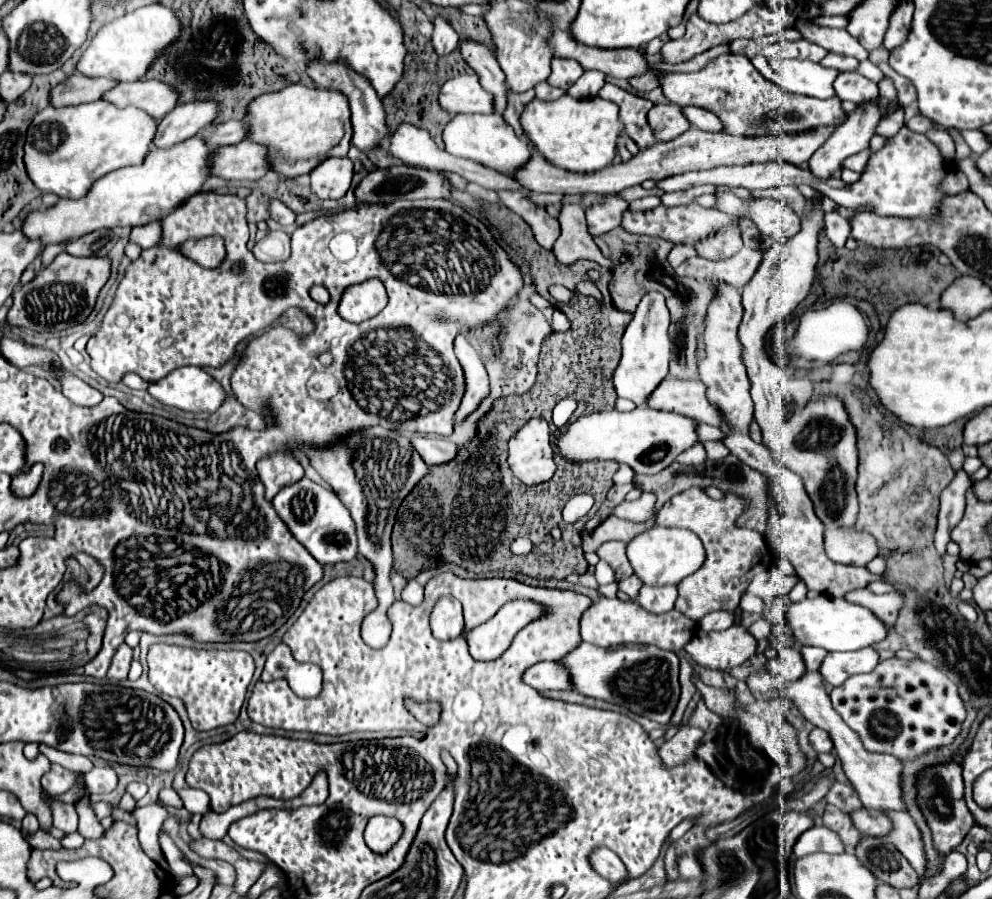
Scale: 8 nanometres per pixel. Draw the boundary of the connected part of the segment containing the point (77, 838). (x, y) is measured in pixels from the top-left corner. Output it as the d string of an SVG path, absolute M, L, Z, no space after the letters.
M74 832L60 839L60 842L64 848L76 849L84 844L85 839L78 832Z

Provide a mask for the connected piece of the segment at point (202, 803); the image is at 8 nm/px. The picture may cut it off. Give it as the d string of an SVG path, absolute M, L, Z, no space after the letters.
M182 788L182 790L178 790L178 796L182 798L182 802L184 802L184 806L190 814L204 814L206 810L210 810L208 794L202 792L202 790Z

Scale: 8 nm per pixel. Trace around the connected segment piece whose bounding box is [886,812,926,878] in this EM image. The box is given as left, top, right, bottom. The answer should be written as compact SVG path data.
M886 812L886 814L894 824L894 830L890 832L890 836L886 836L886 840L890 840L906 856L906 860L922 878L926 874L926 852L916 822L908 812Z

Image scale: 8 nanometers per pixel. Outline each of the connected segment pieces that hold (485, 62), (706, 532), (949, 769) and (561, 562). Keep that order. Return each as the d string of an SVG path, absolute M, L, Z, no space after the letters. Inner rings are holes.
M468 38L460 44L460 54L468 62L468 66L476 72L484 90L488 90L494 96L494 112L498 112L498 114L504 112L508 86L506 86L504 72L496 60L494 50L482 42Z
M688 488L664 504L656 516L658 526L688 528L702 540L706 548L706 562L696 574L690 574L678 584L678 600L674 608L692 620L702 620L714 610L736 610L740 596L748 588L748 572L760 562L760 552L766 548L764 538L746 528L738 528L734 520L744 512L746 504L734 494L726 494L724 500L712 500L700 488Z
M950 762L946 766L934 766L918 774L918 804L926 816L934 844L940 854L948 854L954 846L958 846L968 834L968 830L976 824L964 802L962 768L956 762Z
M480 200L482 206L482 216L490 222L492 228L496 228L500 232L500 238L512 248L516 250L524 262L528 262L530 270L528 274L534 280L536 292L540 296L544 296L546 300L550 300L558 310L562 310L566 314L566 318L570 320L570 330L566 332L552 332L544 338L542 344L542 354L540 354L540 378L534 384L534 388L530 392L526 392L524 396L506 396L496 400L496 404L492 406L492 410L480 418L478 422L478 430L476 436L460 446L458 454L438 466L430 466L428 468L428 476L424 476L424 480L420 480L420 484L416 484L416 488L404 498L404 504L400 504L398 514L396 514L396 524L392 528L392 552L394 552L394 570L404 574L406 580L412 580L418 576L420 570L428 568L428 564L438 564L438 562L454 562L458 560L458 564L470 572L494 572L494 570L516 570L522 574L528 574L532 578L566 578L568 574L584 574L588 568L588 562L584 558L582 552L582 528L584 524L598 512L598 508L604 504L608 490L612 488L612 476L618 470L618 464L614 460L590 460L584 464L572 464L570 460L564 460L564 456L558 456L558 470L556 474L544 482L542 486L524 486L520 484L520 480L516 480L516 476L512 476L508 462L506 462L506 444L512 438L512 434L516 434L530 418L534 416L542 416L542 418L552 418L552 408L566 396L574 398L578 402L576 408L576 418L586 414L586 412L606 412L606 410L614 410L614 402L616 402L616 390L612 384L612 372L616 370L618 362L620 362L620 336L624 334L624 328L628 326L628 320L632 320L632 314L626 314L618 308L614 308L610 294L608 294L608 282L612 278L610 272L606 272L606 268L598 266L596 262L588 262L588 260L578 260L576 264L564 266L560 264L552 252L540 248L528 228L528 224L512 214L506 206L502 204L492 204L486 200ZM594 268L600 272L600 280L596 282L596 286L600 288L602 296L604 296L604 304L600 306L592 296L582 296L576 292L576 284L578 282L586 282L588 276L586 272ZM552 284L560 284L566 286L568 290L572 290L572 298L568 304L556 302L548 288ZM464 476L470 476L470 482L464 490ZM574 494L592 494L596 498L596 504L592 508L592 512L584 518L580 518L580 522L576 524L566 524L562 520L562 508L568 502L570 496ZM552 526L560 526L562 528L562 540L552 540L550 536L550 528ZM518 536L528 536L534 542L532 554L528 556L514 556L510 552L510 544L512 538Z

